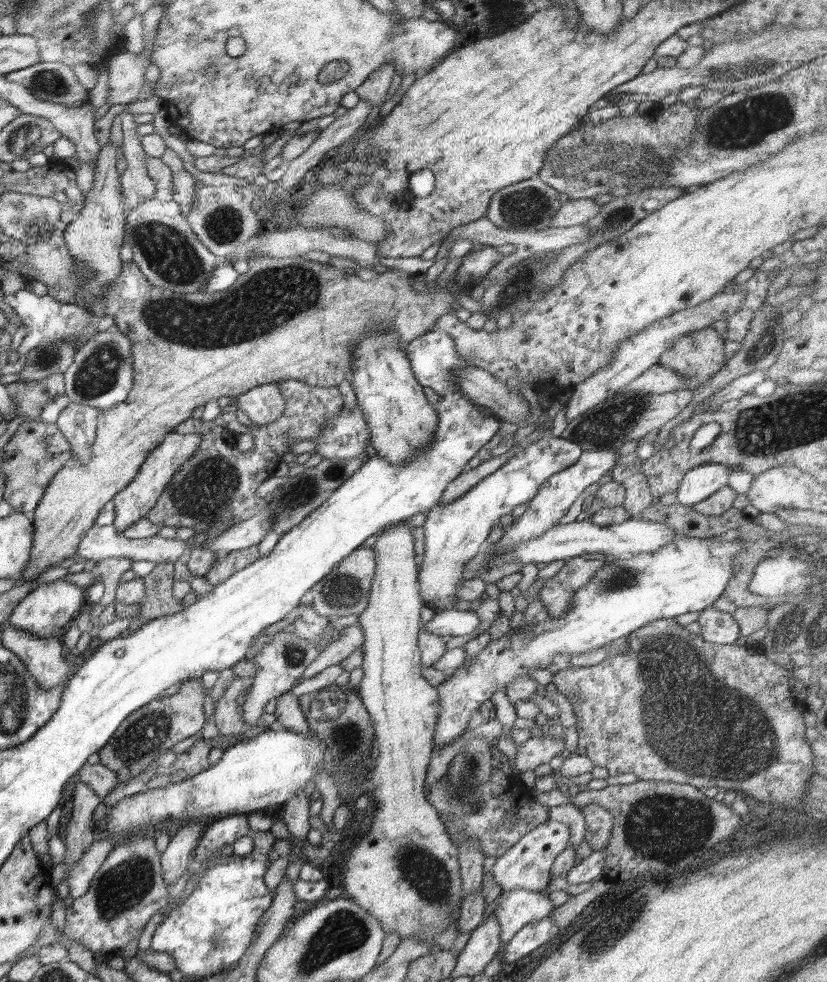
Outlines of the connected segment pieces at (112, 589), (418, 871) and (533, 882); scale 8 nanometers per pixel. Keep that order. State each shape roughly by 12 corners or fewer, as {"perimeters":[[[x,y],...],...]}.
{"perimeters":[[[110,558],[97,562],[94,576],[104,585],[100,604],[116,602],[122,574],[131,570],[130,558]],[[412,528],[374,546],[357,694],[372,826],[344,896],[450,948],[463,882],[424,794],[441,702],[422,676]],[[548,819],[491,868],[503,890],[543,893],[570,827]]]}

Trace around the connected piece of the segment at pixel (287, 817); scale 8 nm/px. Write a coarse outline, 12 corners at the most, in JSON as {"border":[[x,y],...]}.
{"border":[[304,789],[284,803],[292,836],[304,840],[311,829],[309,797]]}

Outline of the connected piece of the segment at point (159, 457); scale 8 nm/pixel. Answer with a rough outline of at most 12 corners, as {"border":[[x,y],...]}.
{"border":[[174,430],[111,501],[118,533],[145,519],[172,475],[192,458],[199,432]]}

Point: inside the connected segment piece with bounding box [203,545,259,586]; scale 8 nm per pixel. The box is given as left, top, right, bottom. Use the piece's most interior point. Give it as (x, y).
(224, 567)

